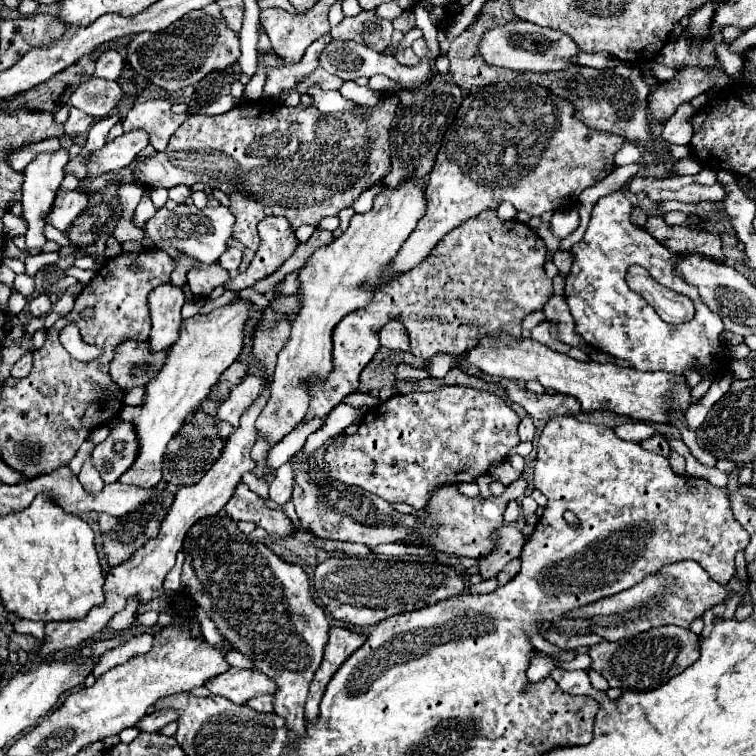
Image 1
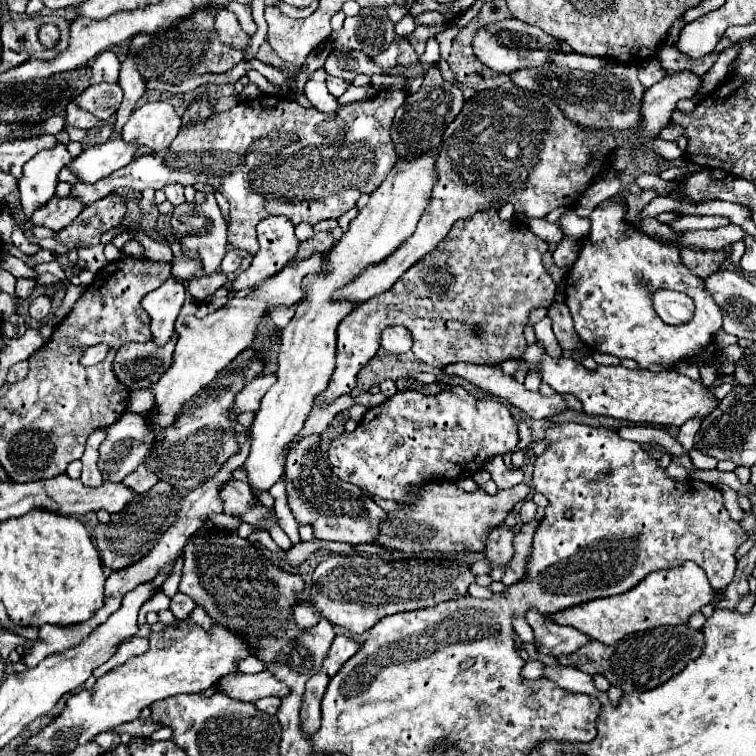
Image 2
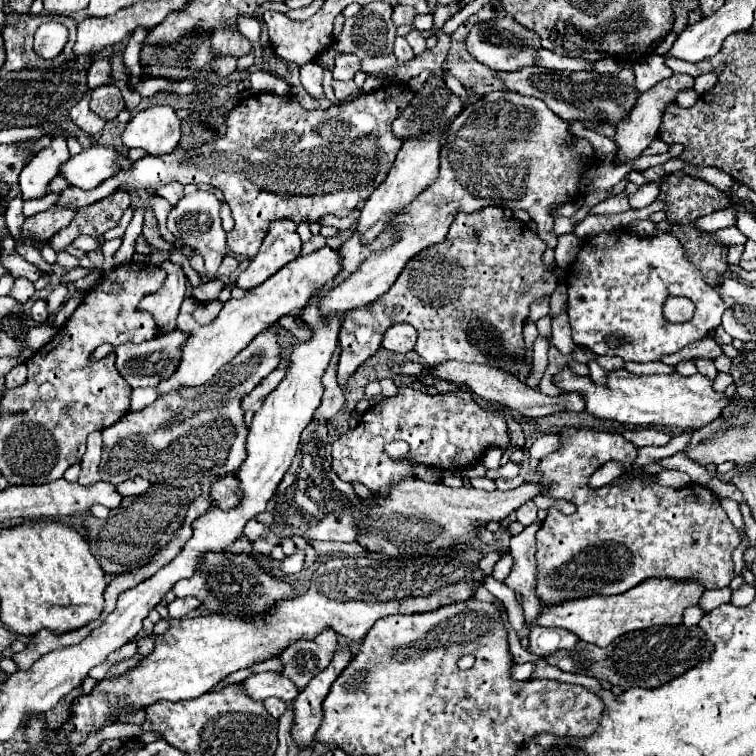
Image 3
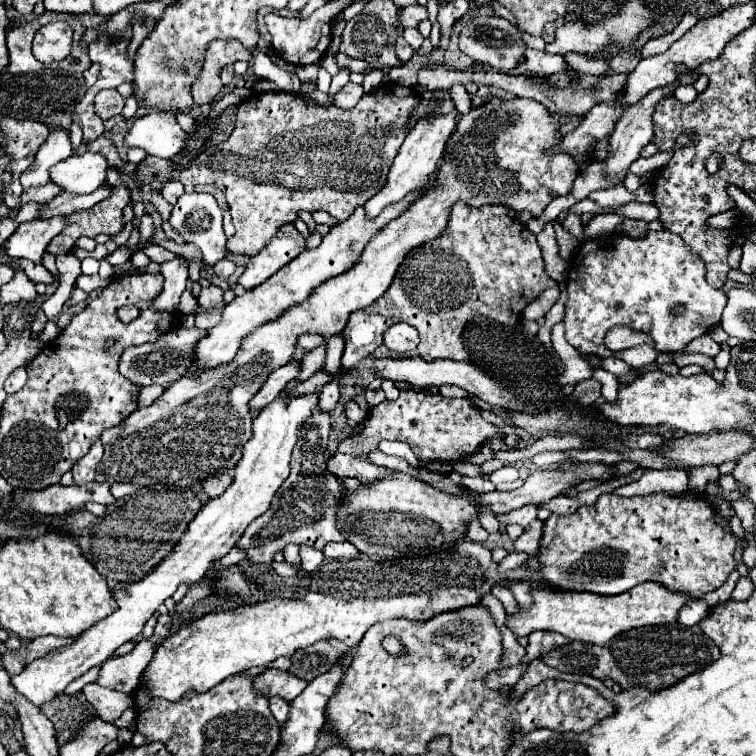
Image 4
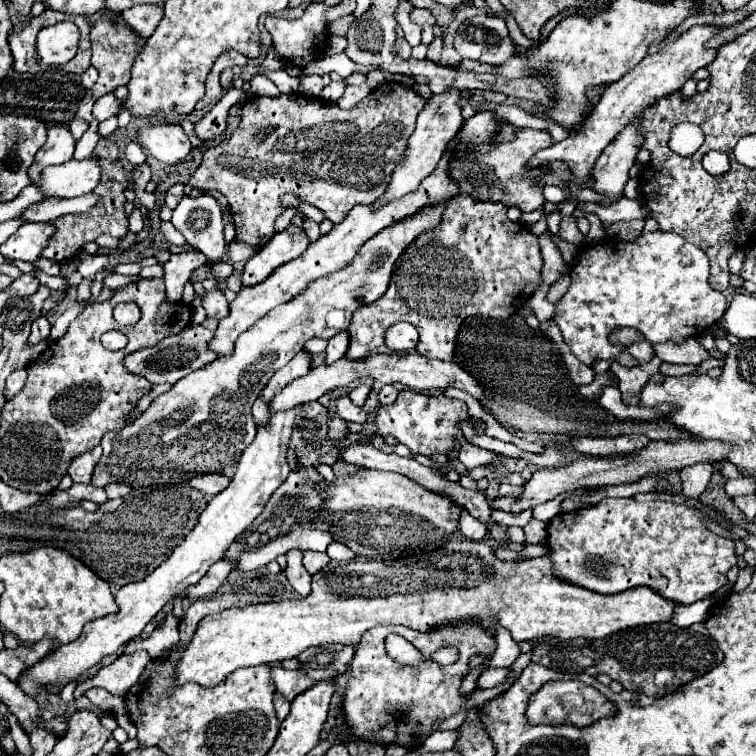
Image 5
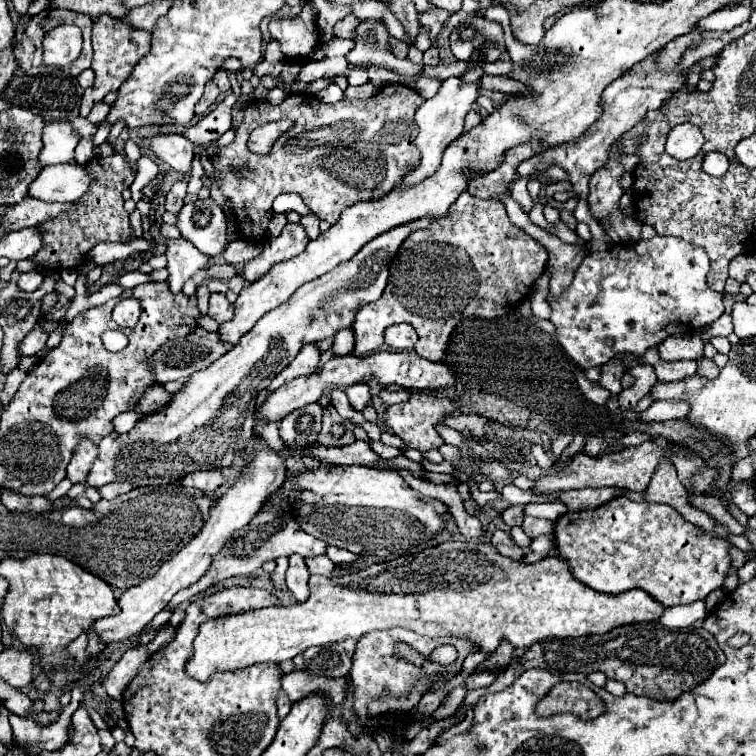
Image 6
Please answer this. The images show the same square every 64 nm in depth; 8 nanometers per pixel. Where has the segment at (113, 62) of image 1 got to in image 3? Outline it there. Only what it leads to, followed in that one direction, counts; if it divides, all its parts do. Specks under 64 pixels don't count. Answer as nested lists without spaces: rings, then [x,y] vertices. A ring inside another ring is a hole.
[[[94,58],[94,62],[88,68],[86,76],[88,76],[88,86],[90,88],[110,84],[112,82],[112,78],[110,78],[110,62],[106,58]]]

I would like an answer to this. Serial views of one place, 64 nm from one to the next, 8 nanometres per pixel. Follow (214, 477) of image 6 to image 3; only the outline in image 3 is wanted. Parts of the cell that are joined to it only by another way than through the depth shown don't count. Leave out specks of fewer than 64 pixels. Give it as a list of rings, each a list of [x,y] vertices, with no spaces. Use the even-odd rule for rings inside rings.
[[[228,474],[224,478],[218,478],[210,484],[210,496],[212,500],[216,500],[224,510],[236,506],[236,502],[240,502],[240,496],[236,494],[236,488],[238,488],[238,480]]]

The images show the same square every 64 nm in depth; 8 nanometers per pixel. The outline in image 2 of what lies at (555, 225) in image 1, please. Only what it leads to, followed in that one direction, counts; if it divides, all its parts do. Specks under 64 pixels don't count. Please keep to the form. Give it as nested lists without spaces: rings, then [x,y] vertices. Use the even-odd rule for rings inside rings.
[[[568,210],[560,220],[560,226],[564,230],[564,236],[572,238],[586,238],[590,234],[590,218],[578,218],[574,210]]]

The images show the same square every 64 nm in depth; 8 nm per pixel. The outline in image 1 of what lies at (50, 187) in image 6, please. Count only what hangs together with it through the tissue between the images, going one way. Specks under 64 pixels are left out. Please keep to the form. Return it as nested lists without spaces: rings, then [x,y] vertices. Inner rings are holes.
[[[130,132],[122,134],[116,140],[108,142],[104,148],[92,152],[86,158],[88,166],[88,178],[96,178],[106,172],[116,172],[130,164],[142,148],[148,146],[148,136],[146,132]]]

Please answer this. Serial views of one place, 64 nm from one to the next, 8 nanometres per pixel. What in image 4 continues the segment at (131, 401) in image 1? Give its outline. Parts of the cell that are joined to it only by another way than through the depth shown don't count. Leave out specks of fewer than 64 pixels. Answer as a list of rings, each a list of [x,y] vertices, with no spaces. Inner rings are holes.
[[[160,385],[146,386],[140,390],[140,398],[138,398],[138,404],[140,406],[150,406],[160,394],[164,392],[164,388]]]

